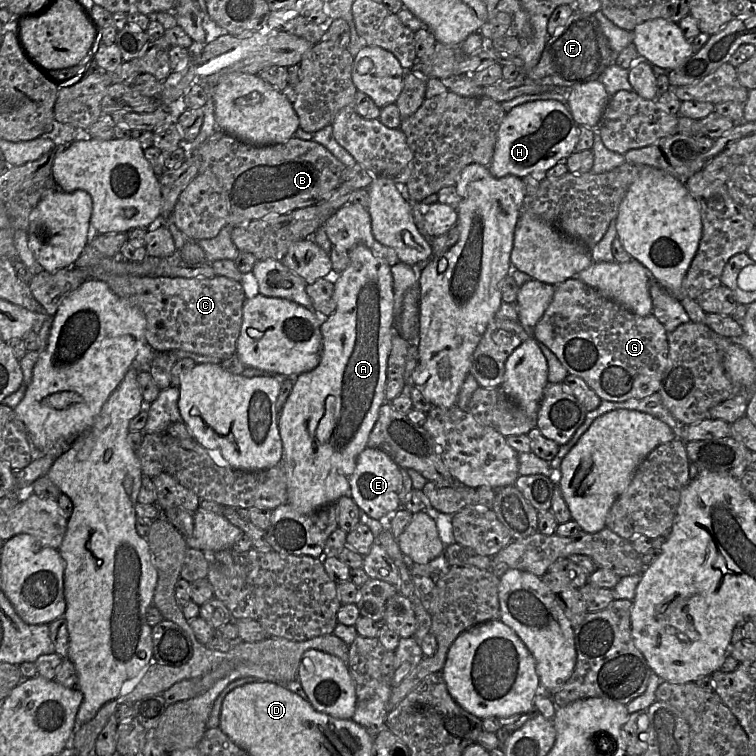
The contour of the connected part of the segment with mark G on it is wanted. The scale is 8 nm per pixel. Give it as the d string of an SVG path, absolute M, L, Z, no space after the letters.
M577 277L555 286L552 300L535 325L532 337L549 348L569 374L582 378L602 400L623 402L658 392L668 361L668 332L664 325L652 314L639 316L631 312Z

